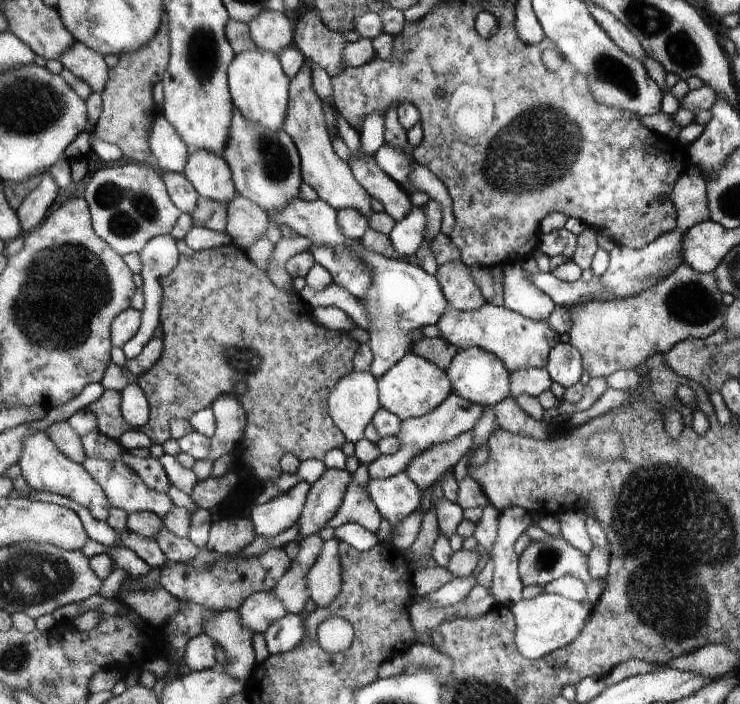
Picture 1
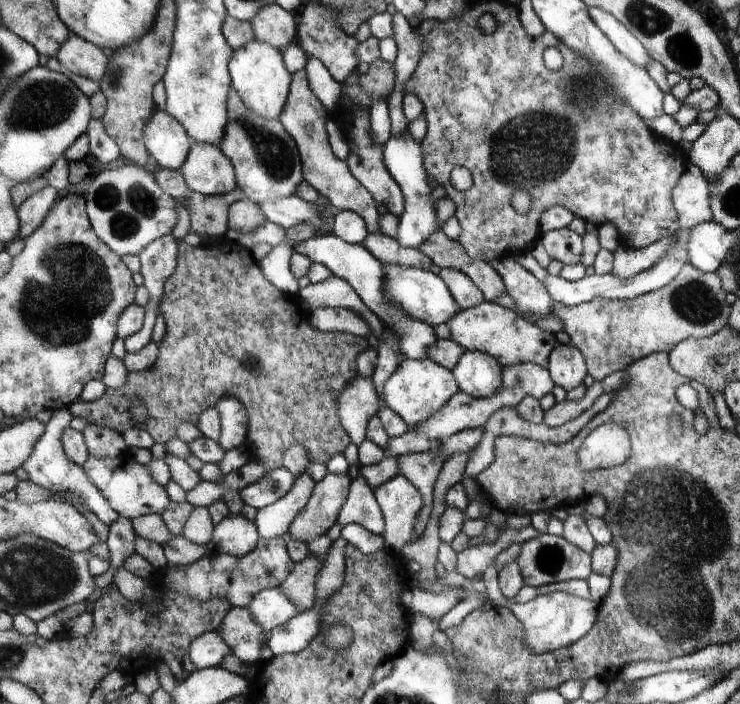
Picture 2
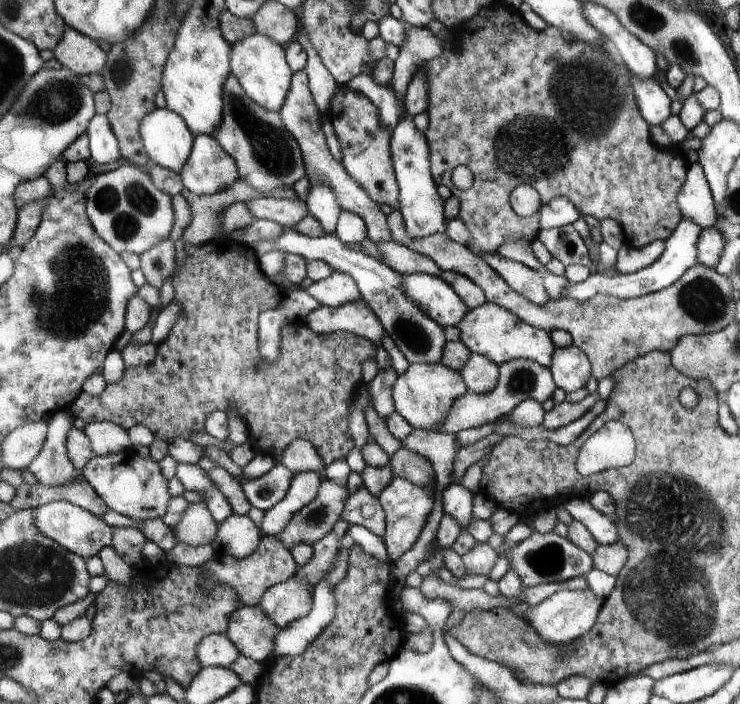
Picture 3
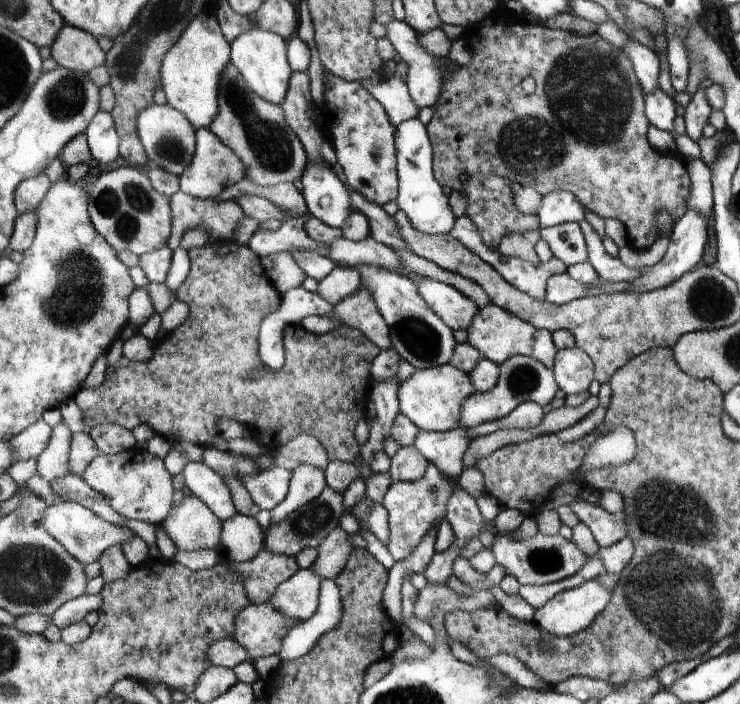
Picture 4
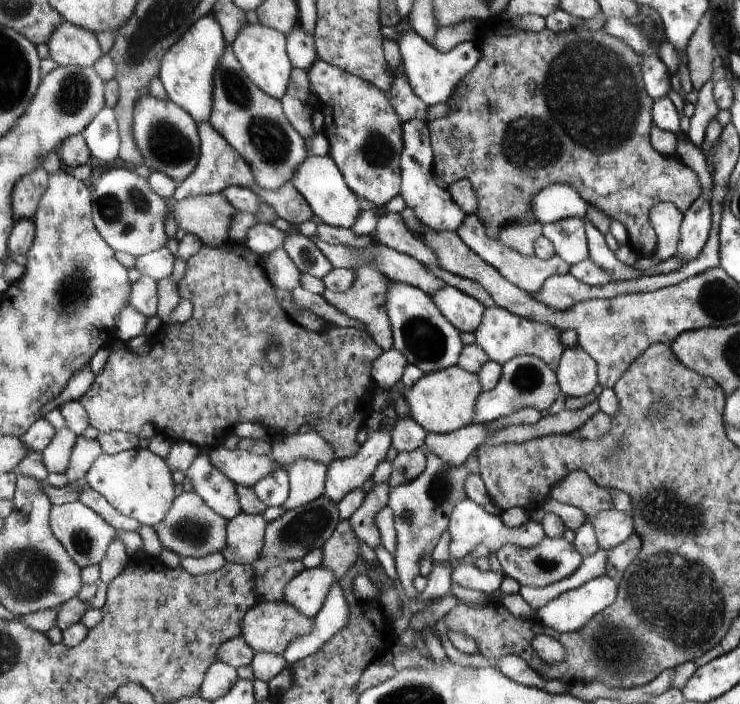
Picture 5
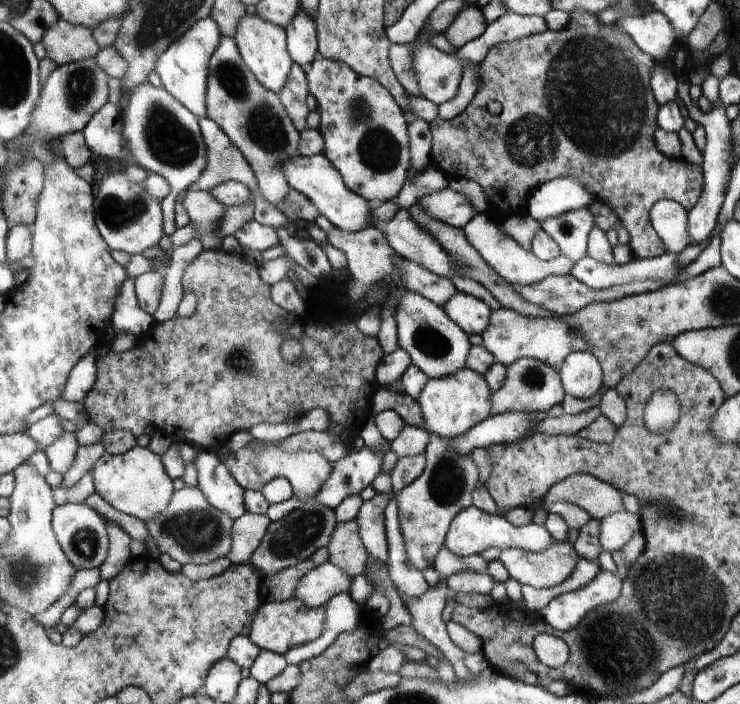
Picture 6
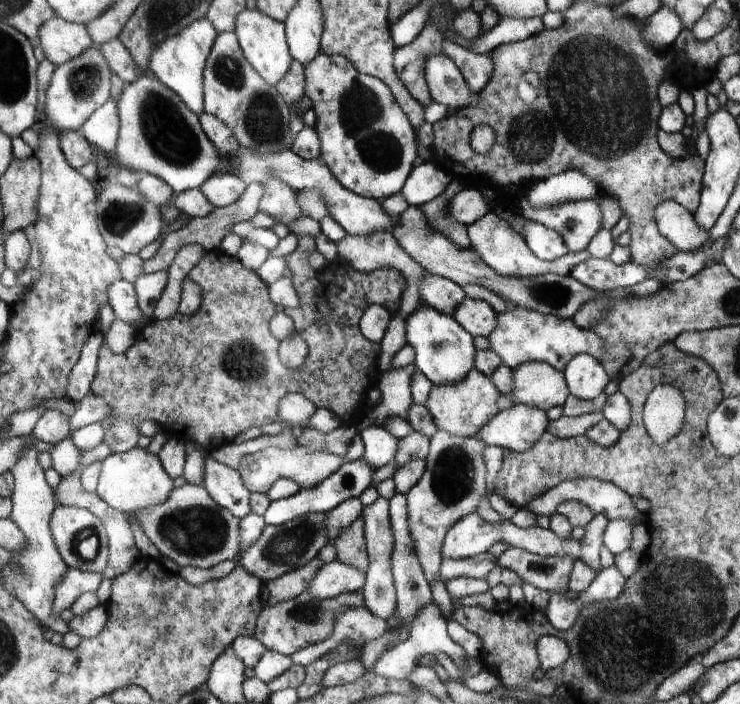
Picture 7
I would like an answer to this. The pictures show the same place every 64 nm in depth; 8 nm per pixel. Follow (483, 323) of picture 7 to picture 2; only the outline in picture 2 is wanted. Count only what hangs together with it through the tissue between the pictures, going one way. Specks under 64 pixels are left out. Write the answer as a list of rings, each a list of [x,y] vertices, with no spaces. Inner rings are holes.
[[[383,265],[385,268],[385,293],[387,297],[404,309],[413,319],[427,322],[433,327],[447,324],[462,310],[453,297],[447,283],[432,271],[398,265]]]

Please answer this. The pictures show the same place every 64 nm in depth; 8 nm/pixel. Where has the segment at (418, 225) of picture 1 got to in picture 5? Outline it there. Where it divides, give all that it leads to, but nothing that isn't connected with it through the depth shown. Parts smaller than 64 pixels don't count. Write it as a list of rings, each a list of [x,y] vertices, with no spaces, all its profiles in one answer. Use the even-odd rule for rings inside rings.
[[[412,119],[403,122],[404,150],[401,155],[401,194],[406,207],[410,207],[426,226],[434,230],[456,231],[467,215],[456,204],[447,188],[438,186],[433,180],[433,150],[429,140],[426,121]]]

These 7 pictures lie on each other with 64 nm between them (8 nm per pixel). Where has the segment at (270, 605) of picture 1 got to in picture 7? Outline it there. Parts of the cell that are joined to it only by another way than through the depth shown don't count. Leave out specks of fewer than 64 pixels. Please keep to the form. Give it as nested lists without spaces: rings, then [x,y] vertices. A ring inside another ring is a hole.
[[[334,560],[323,564],[308,591],[319,599],[334,598],[339,594],[360,592],[366,578],[355,566]]]

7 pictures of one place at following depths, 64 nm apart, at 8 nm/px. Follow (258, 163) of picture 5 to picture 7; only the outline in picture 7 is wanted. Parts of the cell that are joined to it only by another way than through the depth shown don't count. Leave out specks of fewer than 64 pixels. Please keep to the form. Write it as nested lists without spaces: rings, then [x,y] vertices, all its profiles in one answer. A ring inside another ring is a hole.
[[[234,32],[218,33],[204,65],[203,110],[226,123],[241,147],[257,153],[263,150],[290,149],[295,135],[290,131],[290,110],[287,102],[252,65],[239,45]],[[271,179],[262,184],[265,186],[259,200],[259,210],[262,213],[287,226],[294,220],[304,217],[304,210],[300,208],[293,188],[278,179]]]

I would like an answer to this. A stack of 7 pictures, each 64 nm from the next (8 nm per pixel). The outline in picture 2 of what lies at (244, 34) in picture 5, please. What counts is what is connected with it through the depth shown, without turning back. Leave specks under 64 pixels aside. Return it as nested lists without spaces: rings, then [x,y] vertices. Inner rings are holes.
[[[254,38],[247,45],[234,49],[228,68],[231,86],[239,92],[243,101],[256,114],[267,119],[278,119],[287,104],[292,82],[292,74],[285,65],[283,53],[270,43]]]

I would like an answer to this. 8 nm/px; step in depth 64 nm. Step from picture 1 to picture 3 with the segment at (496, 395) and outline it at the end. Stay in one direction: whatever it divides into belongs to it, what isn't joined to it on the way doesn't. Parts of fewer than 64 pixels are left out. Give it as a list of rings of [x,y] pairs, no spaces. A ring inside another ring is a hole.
[[[472,353],[467,365],[459,372],[468,386],[468,391],[484,394],[494,390],[499,379],[499,365],[487,356]]]

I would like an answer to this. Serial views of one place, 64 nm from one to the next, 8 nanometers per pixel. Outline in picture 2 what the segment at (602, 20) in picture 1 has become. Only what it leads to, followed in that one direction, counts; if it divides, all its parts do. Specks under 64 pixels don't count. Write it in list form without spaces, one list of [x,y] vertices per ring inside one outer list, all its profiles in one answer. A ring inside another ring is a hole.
[[[598,7],[590,8],[591,19],[614,43],[616,50],[628,57],[636,66],[646,69],[653,61],[644,45],[609,12]]]

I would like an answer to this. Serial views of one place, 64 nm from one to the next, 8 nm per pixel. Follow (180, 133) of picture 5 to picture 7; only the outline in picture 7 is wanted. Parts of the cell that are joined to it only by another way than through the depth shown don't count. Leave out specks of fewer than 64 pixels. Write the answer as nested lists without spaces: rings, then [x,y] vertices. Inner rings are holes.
[[[146,74],[129,84],[119,100],[119,113],[121,131],[116,156],[122,168],[155,174],[171,184],[175,194],[200,188],[219,172],[223,158],[207,137],[199,115],[158,77]]]

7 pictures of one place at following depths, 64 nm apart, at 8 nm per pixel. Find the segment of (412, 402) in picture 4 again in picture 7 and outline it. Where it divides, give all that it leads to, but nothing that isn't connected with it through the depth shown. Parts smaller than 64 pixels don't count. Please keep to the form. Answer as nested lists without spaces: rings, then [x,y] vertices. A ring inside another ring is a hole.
[[[472,369],[461,383],[443,387],[433,386],[426,408],[432,414],[438,430],[448,431],[460,437],[476,436],[503,410],[503,395],[490,376]]]

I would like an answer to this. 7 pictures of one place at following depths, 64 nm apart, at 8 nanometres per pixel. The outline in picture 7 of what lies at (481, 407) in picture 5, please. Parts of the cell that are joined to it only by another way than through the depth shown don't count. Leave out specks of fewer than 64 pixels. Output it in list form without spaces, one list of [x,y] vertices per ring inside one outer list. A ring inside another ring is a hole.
[[[528,361],[514,370],[515,389],[510,395],[503,397],[503,406],[522,403],[531,407],[540,407],[540,410],[547,411],[553,406],[564,406],[567,398],[571,396],[568,382],[563,371],[556,370],[545,362]]]

